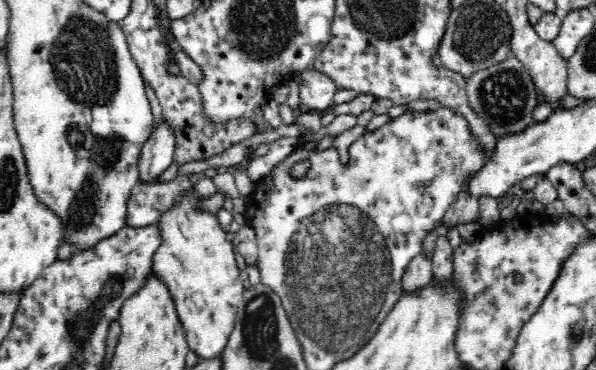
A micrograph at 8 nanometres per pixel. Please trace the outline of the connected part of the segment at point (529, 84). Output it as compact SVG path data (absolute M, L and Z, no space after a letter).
M514 54L490 68L478 70L467 76L466 92L472 112L482 120L482 123L486 123L488 131L498 141L520 135L537 124L533 114L534 108L542 101L540 92L526 66Z

